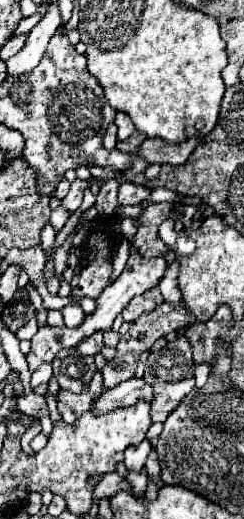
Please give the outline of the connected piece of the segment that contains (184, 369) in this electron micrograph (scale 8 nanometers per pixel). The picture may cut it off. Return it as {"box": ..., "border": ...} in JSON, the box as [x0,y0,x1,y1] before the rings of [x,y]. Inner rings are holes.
{"box":[144,334,194,422],"border":[[[180,334],[176,342],[168,342],[166,348],[160,352],[150,352],[144,380],[154,388],[154,400],[152,400],[152,422],[166,422],[170,412],[180,404],[180,400],[194,388],[194,362],[192,362],[192,350],[190,342]]]}

